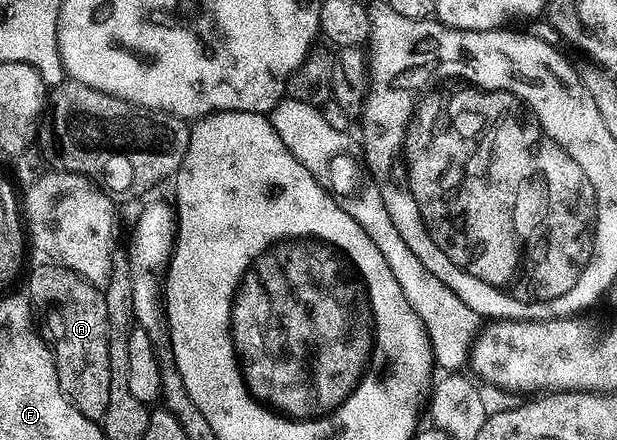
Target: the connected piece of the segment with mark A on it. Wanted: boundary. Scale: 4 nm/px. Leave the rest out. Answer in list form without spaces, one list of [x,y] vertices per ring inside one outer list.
[[[56,263],[44,264],[30,271],[27,296],[40,312],[41,309],[45,312],[59,387],[69,402],[87,415],[87,419],[100,422],[107,411],[107,394],[111,391],[109,324],[104,292],[75,271]]]

